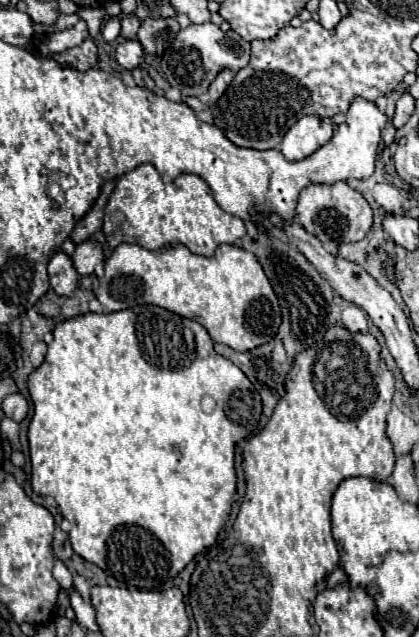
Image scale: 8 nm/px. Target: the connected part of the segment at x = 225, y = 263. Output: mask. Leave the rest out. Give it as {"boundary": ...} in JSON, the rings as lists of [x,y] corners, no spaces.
{"boundary":[[[123,243],[105,261],[95,297],[103,305],[103,313],[135,305],[169,309],[201,323],[215,343],[229,345],[235,351],[251,351],[267,343],[281,323],[279,303],[263,269],[251,251],[237,245],[219,245],[215,255],[201,257],[183,245],[147,251]]]}

